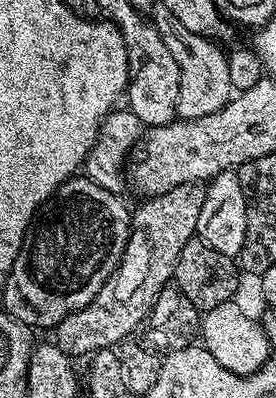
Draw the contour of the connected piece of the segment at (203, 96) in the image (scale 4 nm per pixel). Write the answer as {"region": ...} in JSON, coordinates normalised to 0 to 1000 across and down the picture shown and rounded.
{"region":[[[616,43],[594,48],[562,48],[558,63],[583,93],[594,98],[601,121],[623,133],[627,146],[641,153],[641,171],[652,173],[652,239],[641,244],[638,274],[652,302],[725,299],[728,294],[757,294],[772,284],[786,284],[819,259],[833,259],[844,246],[844,221],[837,216],[837,161],[826,141],[808,138],[808,128],[790,106],[768,103],[746,88],[717,88],[685,73],[670,73],[670,63],[656,63],[656,53]]]}

